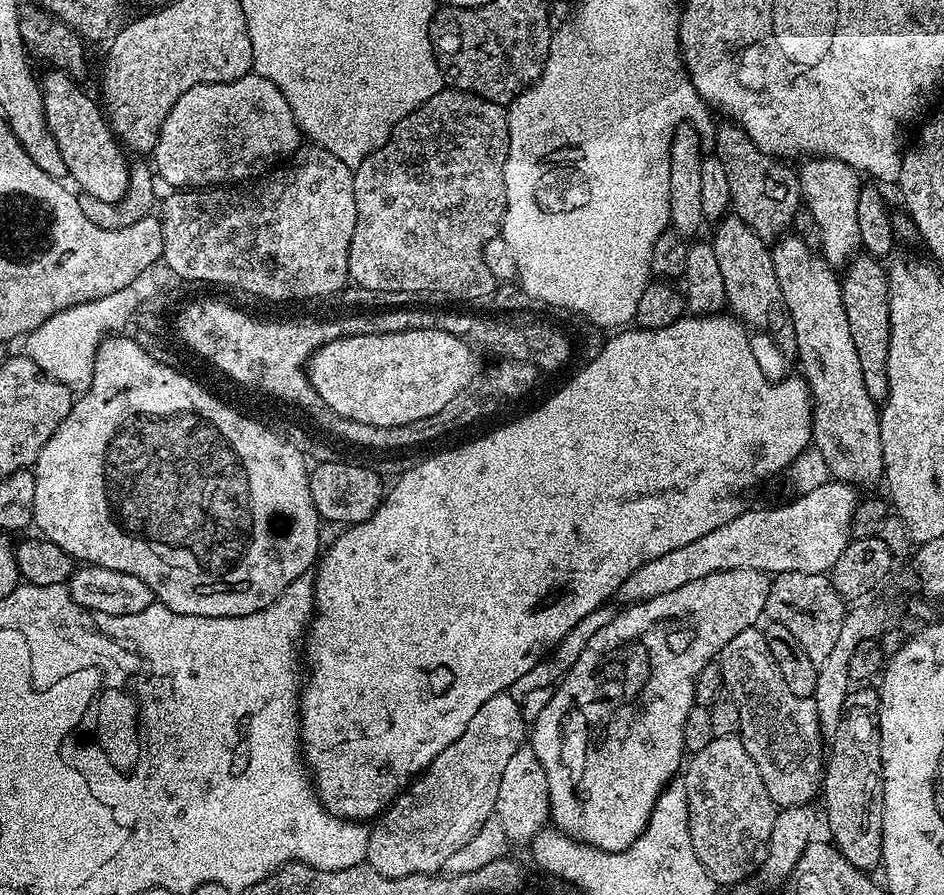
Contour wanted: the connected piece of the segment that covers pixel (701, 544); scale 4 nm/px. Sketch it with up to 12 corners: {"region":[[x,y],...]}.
{"region":[[829,482],[640,566],[625,605],[722,570],[831,573],[857,489]]}

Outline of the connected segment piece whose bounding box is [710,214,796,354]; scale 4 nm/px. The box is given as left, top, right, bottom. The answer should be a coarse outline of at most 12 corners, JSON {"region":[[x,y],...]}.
{"region":[[735,214],[710,243],[731,315],[795,353],[771,247]]}

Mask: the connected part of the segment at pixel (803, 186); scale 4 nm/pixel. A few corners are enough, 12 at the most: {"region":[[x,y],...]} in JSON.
{"region":[[829,156],[798,168],[831,268],[861,251],[861,173]]}

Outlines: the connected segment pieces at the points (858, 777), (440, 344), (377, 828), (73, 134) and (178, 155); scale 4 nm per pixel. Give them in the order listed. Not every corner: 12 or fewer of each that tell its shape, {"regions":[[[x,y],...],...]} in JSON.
{"regions":[[[853,689],[822,772],[829,839],[881,865],[879,691]],[[446,330],[347,336],[312,354],[329,413],[406,426],[467,392]],[[500,692],[380,813],[368,867],[439,873],[525,740]],[[65,72],[39,83],[71,183],[118,203],[130,160],[101,105]],[[249,74],[174,102],[154,149],[172,190],[267,173],[301,147]]]}

